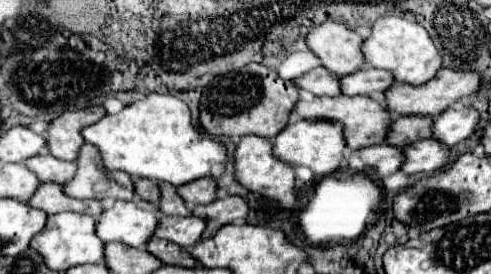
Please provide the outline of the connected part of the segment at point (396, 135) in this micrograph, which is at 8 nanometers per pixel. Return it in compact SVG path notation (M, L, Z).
M417 115L397 117L389 125L385 143L393 145L393 147L405 147L419 139L425 139L425 137L429 137L429 123L431 123L431 117L417 117Z

